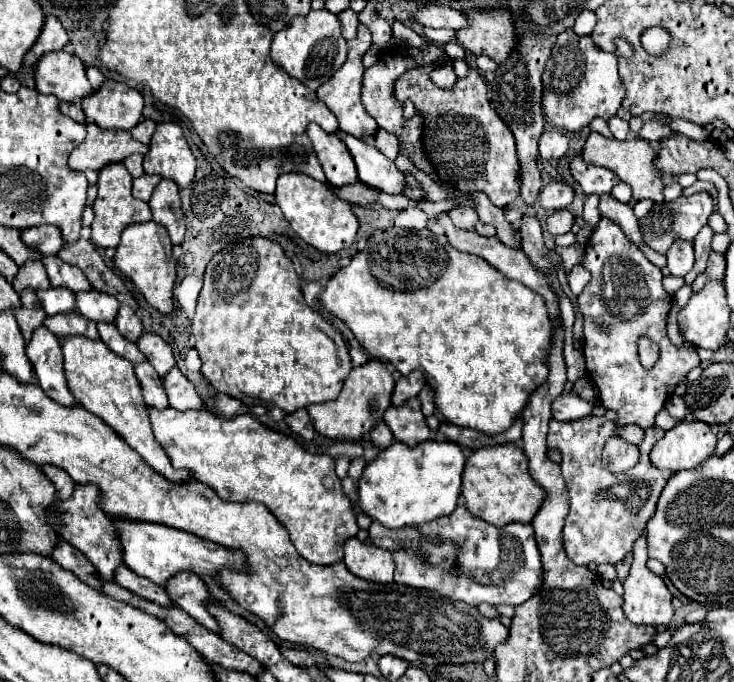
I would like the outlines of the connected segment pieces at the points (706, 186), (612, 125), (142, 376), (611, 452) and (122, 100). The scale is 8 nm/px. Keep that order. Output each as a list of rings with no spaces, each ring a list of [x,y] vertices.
[[[697,180],[690,187],[684,188],[682,195],[688,197],[688,196],[693,195],[695,193],[698,193],[699,191],[706,191],[714,199],[717,197],[717,190],[712,182],[699,181],[699,180]]]
[[[617,115],[609,119],[609,129],[611,129],[613,137],[615,137],[615,139],[619,139],[619,141],[627,139],[627,135],[629,135],[629,123],[627,123],[627,121],[623,121],[623,119],[619,119]]]
[[[145,361],[141,365],[135,365],[135,375],[137,375],[139,383],[141,383],[145,403],[149,407],[153,407],[153,409],[167,409],[169,407],[167,393],[163,389],[163,381],[157,375],[157,371],[153,371],[153,367]]]
[[[612,436],[603,447],[601,461],[603,467],[611,473],[625,473],[639,463],[639,449],[637,445],[629,444],[618,436]]]
[[[105,81],[99,91],[81,101],[81,107],[101,129],[131,131],[143,117],[143,95],[123,83]]]

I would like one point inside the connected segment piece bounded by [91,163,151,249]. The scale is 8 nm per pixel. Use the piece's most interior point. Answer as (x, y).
(115, 208)

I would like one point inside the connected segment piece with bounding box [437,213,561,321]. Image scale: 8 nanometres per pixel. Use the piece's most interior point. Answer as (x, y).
(514, 263)

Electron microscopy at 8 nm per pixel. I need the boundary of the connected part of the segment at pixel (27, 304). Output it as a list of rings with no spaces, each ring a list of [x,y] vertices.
[[[33,289],[21,291],[21,303],[23,303],[21,311],[15,313],[15,319],[17,319],[19,327],[21,327],[21,333],[23,333],[25,341],[29,343],[33,331],[43,327],[43,321],[45,321],[47,315],[45,315],[45,311],[41,311],[41,303],[39,303]]]

